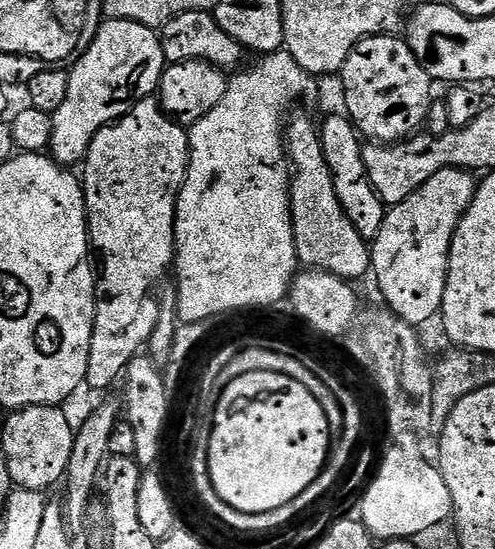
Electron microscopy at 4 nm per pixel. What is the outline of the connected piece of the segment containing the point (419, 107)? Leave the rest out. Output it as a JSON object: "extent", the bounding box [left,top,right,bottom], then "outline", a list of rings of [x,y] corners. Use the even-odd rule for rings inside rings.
{"extent":[340,34,430,144],"outline":[[[394,34],[370,36],[361,40],[348,54],[340,73],[342,79],[342,96],[346,99],[345,115],[349,116],[358,127],[359,133],[367,141],[392,144],[407,139],[419,131],[430,112],[430,75],[420,66],[416,54],[412,54],[410,45],[405,39]]]}

